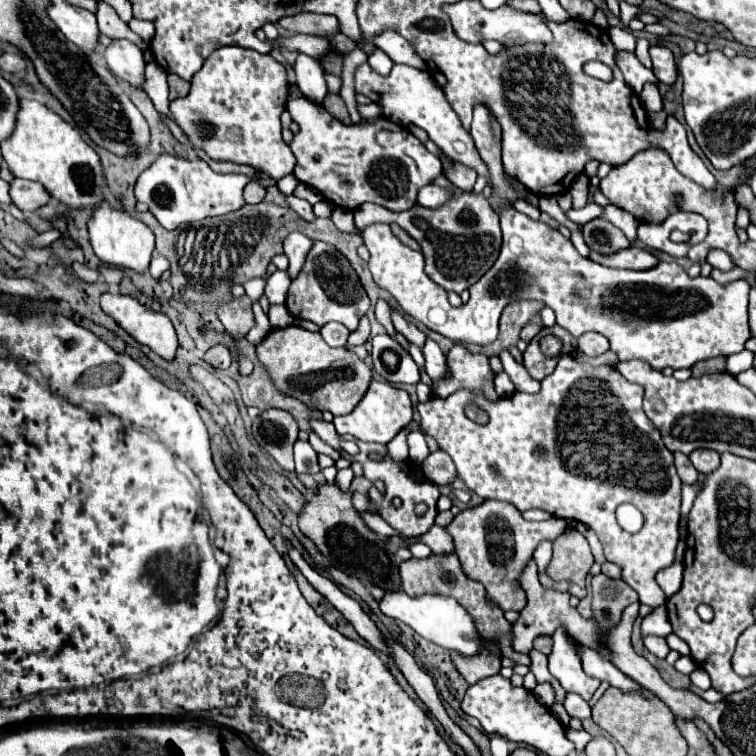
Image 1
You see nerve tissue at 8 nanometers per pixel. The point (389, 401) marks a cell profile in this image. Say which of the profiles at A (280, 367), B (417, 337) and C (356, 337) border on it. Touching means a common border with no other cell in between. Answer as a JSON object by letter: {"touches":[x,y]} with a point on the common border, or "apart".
{"A":{"touches":[358,402]},"B":"apart","C":"apart"}

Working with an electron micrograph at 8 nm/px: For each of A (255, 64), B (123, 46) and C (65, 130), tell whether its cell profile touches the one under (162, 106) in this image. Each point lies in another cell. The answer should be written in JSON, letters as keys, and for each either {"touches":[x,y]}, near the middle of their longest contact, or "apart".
{"A":{"touches":[170,110]},"B":{"touches":[143,76]},"C":"apart"}

